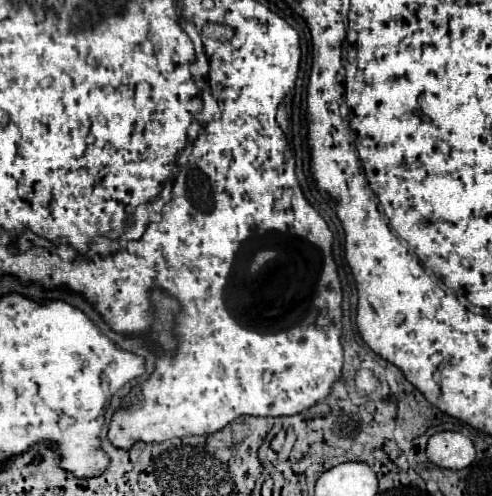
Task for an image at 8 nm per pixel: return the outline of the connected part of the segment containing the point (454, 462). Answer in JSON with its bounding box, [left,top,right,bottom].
[427,431,475,470]

